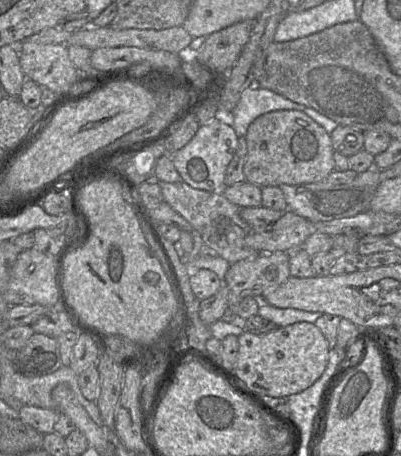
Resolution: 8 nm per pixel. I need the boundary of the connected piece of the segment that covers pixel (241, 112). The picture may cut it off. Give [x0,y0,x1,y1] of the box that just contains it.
[233,86,304,137]

